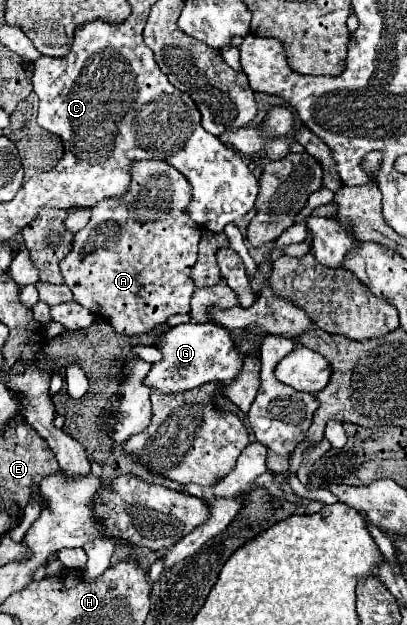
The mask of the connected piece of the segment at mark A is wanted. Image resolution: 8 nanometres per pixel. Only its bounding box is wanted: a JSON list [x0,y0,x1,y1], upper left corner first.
[60,160,202,336]

